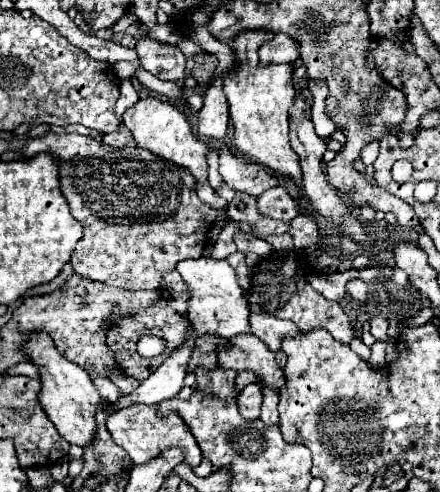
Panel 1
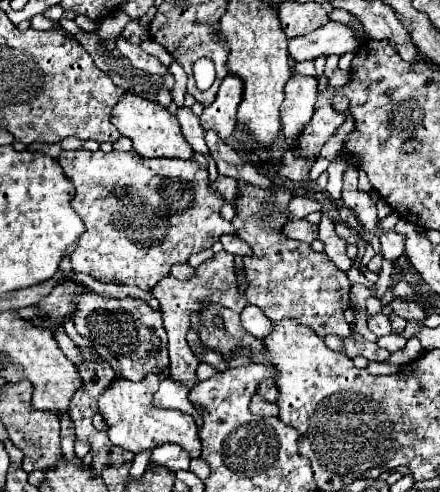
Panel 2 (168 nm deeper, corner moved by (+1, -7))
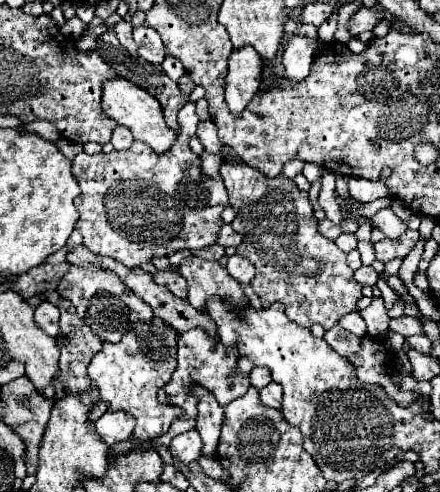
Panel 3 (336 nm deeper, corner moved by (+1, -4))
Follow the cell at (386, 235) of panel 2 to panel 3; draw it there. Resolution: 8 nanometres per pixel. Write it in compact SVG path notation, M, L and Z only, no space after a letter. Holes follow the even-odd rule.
M390 207L378 211L378 213L372 217L372 225L378 227L388 239L398 239L398 237L404 235L406 229L408 229L408 225L406 225L404 221L400 221Z

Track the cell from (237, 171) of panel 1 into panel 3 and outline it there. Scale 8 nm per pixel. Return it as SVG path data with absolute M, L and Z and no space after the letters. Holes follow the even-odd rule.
M210 119L200 121L198 131L196 131L196 137L202 141L202 145L204 145L204 149L206 149L208 153L218 153L218 155L224 153L224 145L220 143L220 139L218 139L218 135L216 135L216 125L214 125L214 121L210 121Z

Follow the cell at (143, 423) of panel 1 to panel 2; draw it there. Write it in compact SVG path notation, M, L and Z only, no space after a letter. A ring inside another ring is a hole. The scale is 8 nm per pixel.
M150 372L140 382L128 382L128 380L122 380L120 376L114 376L114 378L116 378L116 384L110 386L108 392L104 392L98 398L98 410L104 416L104 420L110 424L108 436L116 446L138 454L142 450L150 450L160 444L172 442L172 444L180 444L182 448L186 448L192 458L200 458L202 446L196 434L194 418L184 412L154 408L154 392L158 390L158 384L160 384L158 374Z

